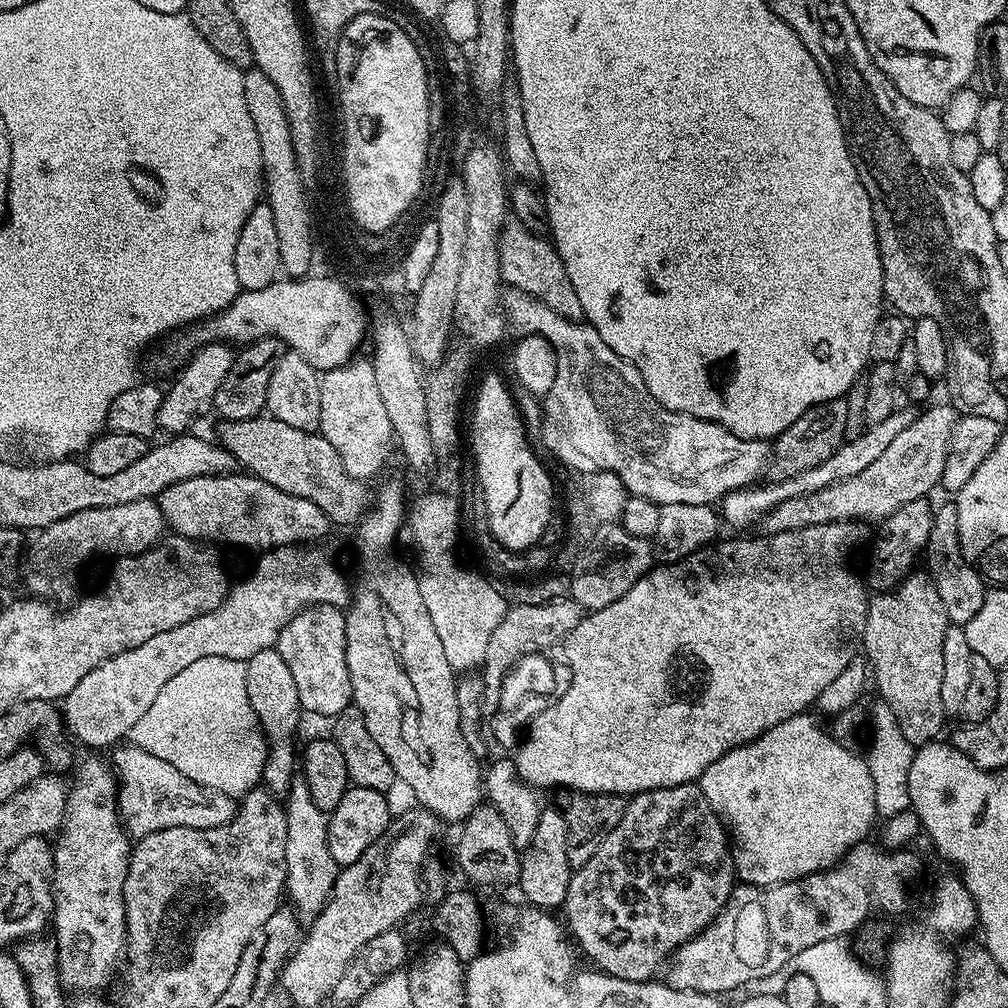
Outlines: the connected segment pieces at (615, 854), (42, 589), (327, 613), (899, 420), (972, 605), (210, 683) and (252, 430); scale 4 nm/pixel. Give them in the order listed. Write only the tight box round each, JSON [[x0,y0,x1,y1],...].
[[562,783,738,980],[28,499,165,602],[275,604,352,718],[720,407,918,526],[926,502,986,626],[131,658,268,798],[218,414,370,525]]

